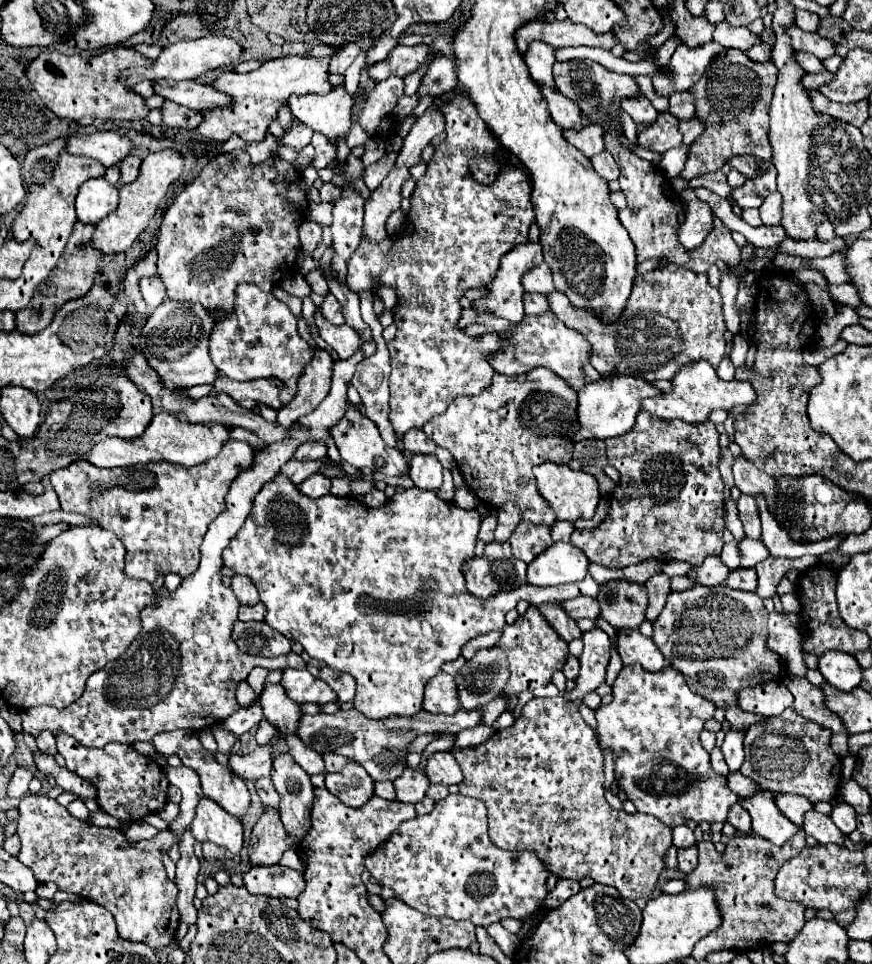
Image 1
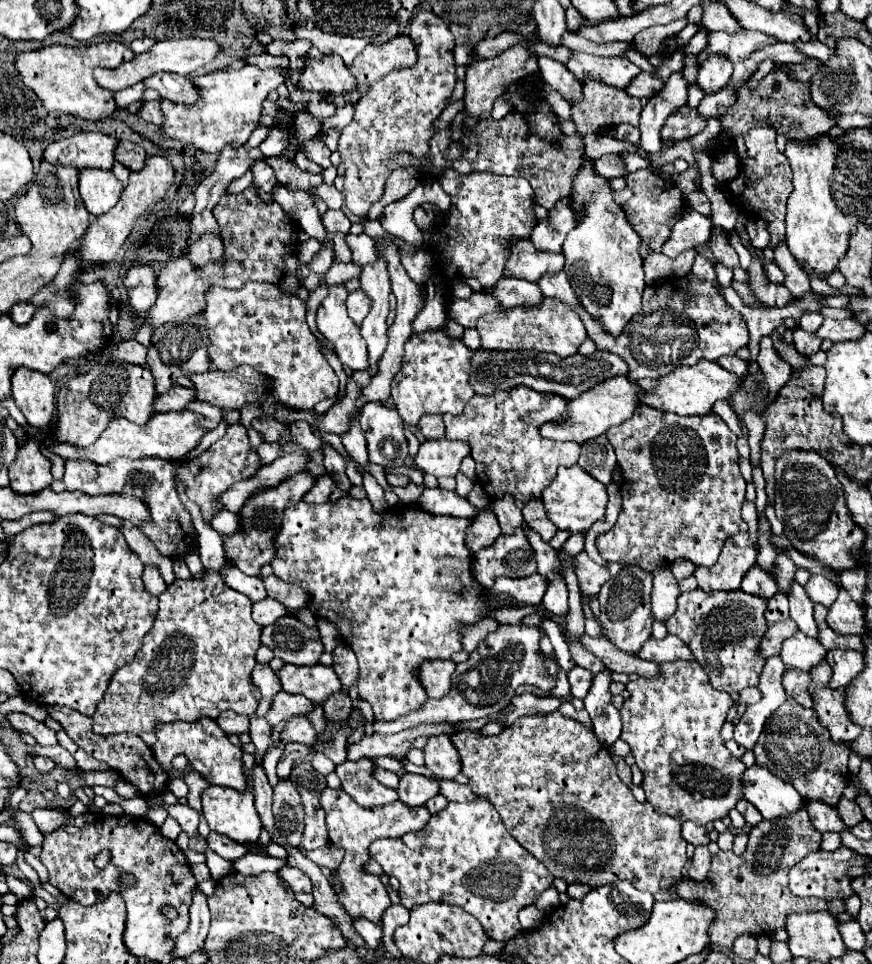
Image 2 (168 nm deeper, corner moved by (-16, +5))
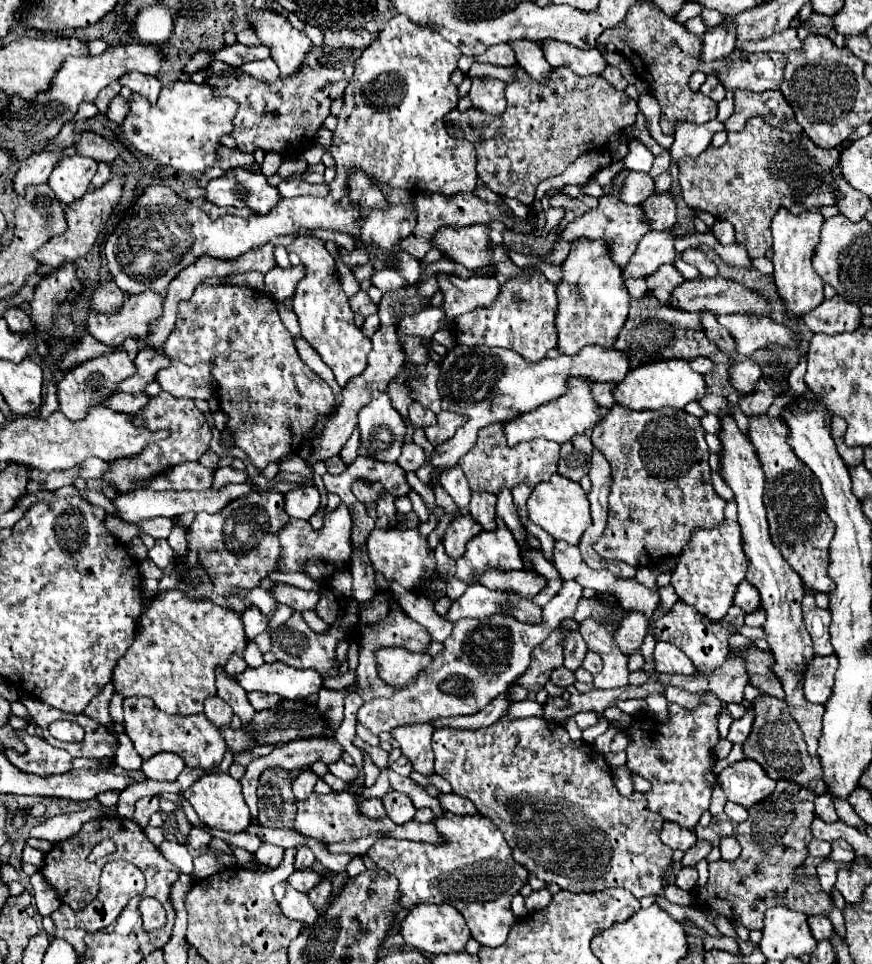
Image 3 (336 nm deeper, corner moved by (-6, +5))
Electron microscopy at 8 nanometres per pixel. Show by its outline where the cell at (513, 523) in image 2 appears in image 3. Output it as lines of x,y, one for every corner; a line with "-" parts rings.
472,492
468,510
472,518
482,524
484,530
492,530
496,526
496,496
494,494

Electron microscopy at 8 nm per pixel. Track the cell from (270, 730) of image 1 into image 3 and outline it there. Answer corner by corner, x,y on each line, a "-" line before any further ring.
250,692
250,694
248,694
248,700
250,700
250,704
252,704
258,712
264,710
264,708
272,708
274,704
280,704
280,702
282,702
280,696
276,696
276,694
264,694
264,692

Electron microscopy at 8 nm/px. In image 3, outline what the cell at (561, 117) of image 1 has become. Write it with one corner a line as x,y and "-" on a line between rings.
516,40
516,42
510,42
510,46
516,52
518,64
534,80
546,80
546,76
552,74
552,66
546,64
544,52
542,52
542,48
536,42
532,42
532,40

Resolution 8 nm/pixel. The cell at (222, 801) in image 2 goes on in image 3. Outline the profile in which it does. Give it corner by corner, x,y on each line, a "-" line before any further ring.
206,774
206,776
198,778
184,792
184,796
194,806
200,822
204,822
206,826
212,826
212,828
218,828
218,830
224,830
224,832
232,832
232,834
244,832
250,826
250,810
244,802
242,786
230,774

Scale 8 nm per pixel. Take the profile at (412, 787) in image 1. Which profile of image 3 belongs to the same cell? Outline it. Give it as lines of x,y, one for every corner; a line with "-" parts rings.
390,790
382,796
382,802
384,802
384,808
386,808
386,814
396,822
396,824
404,824
406,820
412,820
414,818
414,804
412,804
412,798
408,798
408,794
402,794
402,792
396,792
396,790

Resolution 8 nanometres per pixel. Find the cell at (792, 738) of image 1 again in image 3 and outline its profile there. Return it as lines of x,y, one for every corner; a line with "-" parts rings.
764,694
754,700
754,708
756,708
756,718
750,736
742,746
744,756
748,760
758,762
772,780
790,780
800,788
810,788
810,792
814,792
816,796
828,794
826,782
822,780
822,764
818,756
808,754
806,742
802,740
802,730
792,720
788,704
784,700

